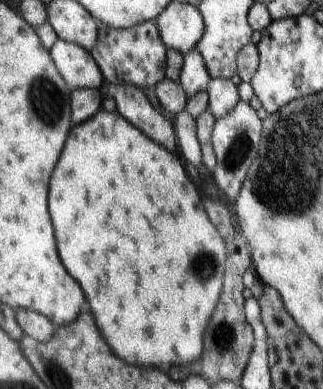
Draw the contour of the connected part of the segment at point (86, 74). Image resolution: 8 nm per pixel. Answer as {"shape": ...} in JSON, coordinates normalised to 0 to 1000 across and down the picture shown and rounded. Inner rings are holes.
{"shape":[[[180,100],[152,134],[173,180],[186,185],[217,231],[313,229],[325,213],[291,149],[254,118]]]}

